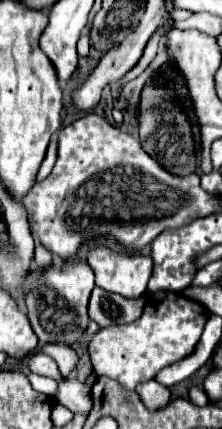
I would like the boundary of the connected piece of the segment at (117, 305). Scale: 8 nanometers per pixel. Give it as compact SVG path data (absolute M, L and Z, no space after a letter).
M94 288L92 296L90 296L90 304L88 304L88 314L90 314L90 320L94 320L102 328L106 328L112 324L134 322L136 318L140 318L144 304L146 304L144 296L130 300L120 294L112 294L102 288Z

